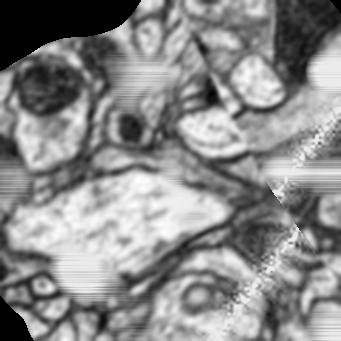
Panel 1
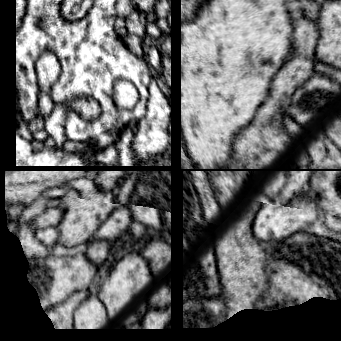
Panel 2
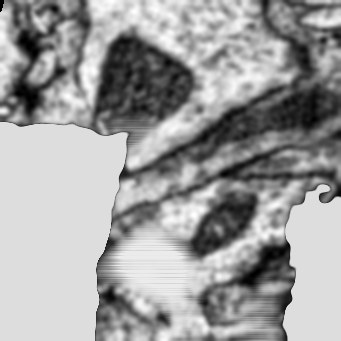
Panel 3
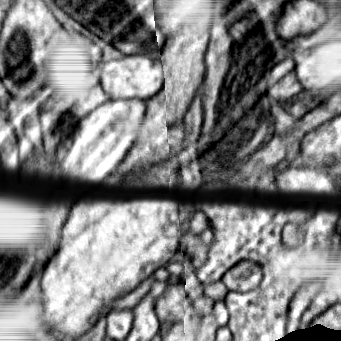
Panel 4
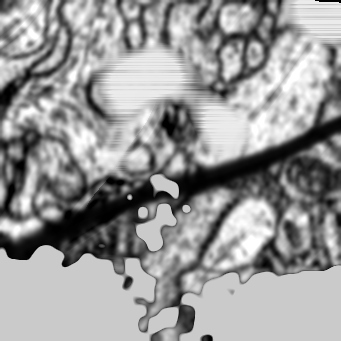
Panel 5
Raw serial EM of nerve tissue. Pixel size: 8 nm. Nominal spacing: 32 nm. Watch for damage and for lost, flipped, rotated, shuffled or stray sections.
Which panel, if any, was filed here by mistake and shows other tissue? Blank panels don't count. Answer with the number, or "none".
3

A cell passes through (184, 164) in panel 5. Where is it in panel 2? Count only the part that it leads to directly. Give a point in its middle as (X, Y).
(152, 134)

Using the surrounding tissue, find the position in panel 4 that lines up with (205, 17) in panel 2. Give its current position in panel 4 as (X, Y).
(110, 288)

